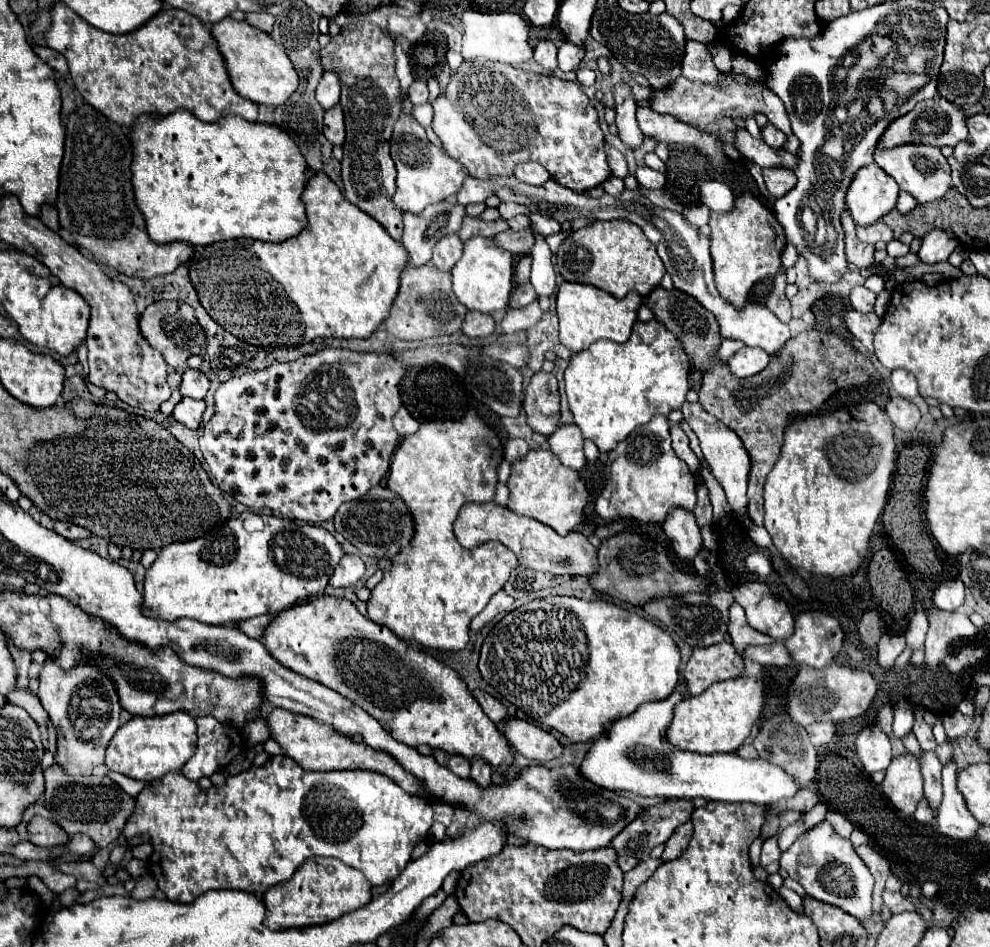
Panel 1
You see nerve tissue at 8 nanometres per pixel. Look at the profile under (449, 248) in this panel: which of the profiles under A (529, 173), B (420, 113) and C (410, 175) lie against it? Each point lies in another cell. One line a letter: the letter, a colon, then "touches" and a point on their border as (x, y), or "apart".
A: apart
B: apart
C: apart

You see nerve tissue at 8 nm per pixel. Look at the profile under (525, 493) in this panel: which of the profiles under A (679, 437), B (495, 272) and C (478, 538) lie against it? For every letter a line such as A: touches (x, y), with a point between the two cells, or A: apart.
A: apart
B: apart
C: touches (539, 522)

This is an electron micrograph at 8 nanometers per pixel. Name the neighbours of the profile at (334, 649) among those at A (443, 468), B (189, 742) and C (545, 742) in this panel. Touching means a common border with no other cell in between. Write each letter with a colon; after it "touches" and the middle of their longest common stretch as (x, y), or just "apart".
A: touches (395, 633)
B: apart
C: touches (507, 739)

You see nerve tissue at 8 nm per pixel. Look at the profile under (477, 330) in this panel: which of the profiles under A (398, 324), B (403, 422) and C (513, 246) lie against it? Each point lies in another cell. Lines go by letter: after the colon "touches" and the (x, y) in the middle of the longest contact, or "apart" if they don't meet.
A: touches (463, 321)
B: apart
C: apart

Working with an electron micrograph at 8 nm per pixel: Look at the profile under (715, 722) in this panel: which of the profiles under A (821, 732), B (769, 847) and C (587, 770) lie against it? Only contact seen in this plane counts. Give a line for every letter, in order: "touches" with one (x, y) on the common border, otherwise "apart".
A: apart
B: apart
C: touches (687, 749)

